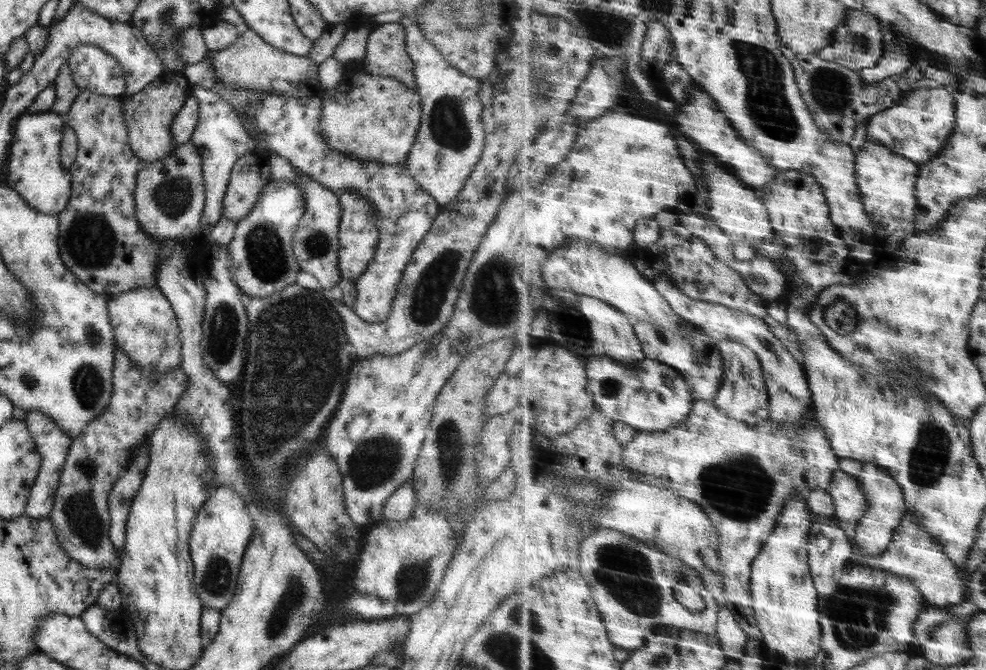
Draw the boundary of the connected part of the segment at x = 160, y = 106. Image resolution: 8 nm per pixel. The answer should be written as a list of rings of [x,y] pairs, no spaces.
[[[163,71],[163,73],[150,82],[142,91],[126,95],[122,94],[122,110],[124,110],[124,120],[126,120],[126,130],[128,130],[129,141],[132,152],[142,160],[142,162],[156,162],[172,153],[176,146],[172,144],[170,136],[170,125],[174,117],[190,96],[192,90],[191,83],[186,79],[183,71]]]

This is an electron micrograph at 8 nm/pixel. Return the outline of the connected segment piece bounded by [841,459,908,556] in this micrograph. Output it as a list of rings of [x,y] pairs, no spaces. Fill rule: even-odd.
[[[841,459],[841,468],[844,469],[848,474],[854,475],[854,477],[860,479],[860,482],[862,482],[862,487],[864,487],[864,491],[866,491],[866,495],[868,495],[868,498],[870,498],[870,505],[872,505],[872,508],[870,508],[869,513],[866,514],[864,518],[862,518],[861,522],[858,525],[857,528],[857,544],[862,548],[862,552],[865,554],[865,556],[871,556],[876,555],[877,553],[882,553],[885,551],[888,551],[890,548],[890,545],[892,544],[892,541],[894,541],[894,535],[896,534],[898,527],[900,527],[900,523],[902,523],[902,519],[904,519],[904,515],[906,515],[908,511],[908,505],[906,500],[906,493],[904,493],[904,487],[900,485],[900,483],[894,478],[894,475],[890,473],[890,470],[886,469],[886,467],[883,467],[882,465],[874,462],[874,461],[868,461],[868,460],[856,460],[856,459]]]

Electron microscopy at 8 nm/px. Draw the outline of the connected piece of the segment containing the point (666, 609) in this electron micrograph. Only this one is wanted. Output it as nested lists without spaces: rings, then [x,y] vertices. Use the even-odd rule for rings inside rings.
[[[603,530],[588,537],[582,543],[582,565],[578,571],[592,586],[594,598],[602,612],[602,618],[610,632],[610,638],[618,647],[635,650],[646,644],[646,636],[654,632],[658,624],[674,624],[700,632],[718,632],[720,604],[714,593],[706,587],[706,579],[696,568],[682,558],[656,550],[656,547],[638,537],[617,531]],[[680,581],[698,588],[704,594],[708,608],[704,612],[692,612],[676,600],[674,592]]]

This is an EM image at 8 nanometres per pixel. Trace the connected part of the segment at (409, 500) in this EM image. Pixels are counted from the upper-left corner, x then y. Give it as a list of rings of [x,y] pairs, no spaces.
[[[408,479],[402,485],[397,486],[396,490],[390,494],[390,497],[384,501],[381,518],[384,521],[404,521],[410,518],[416,503],[414,485],[412,485],[412,480]]]

